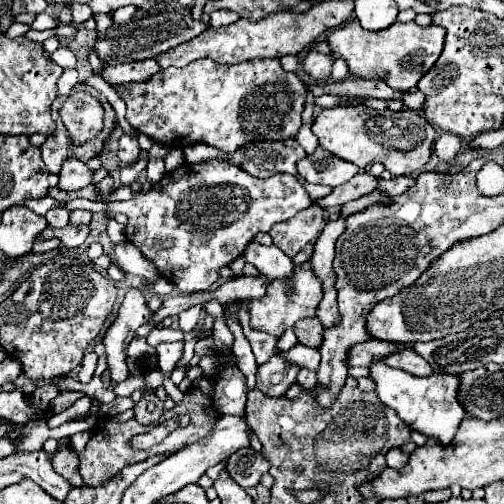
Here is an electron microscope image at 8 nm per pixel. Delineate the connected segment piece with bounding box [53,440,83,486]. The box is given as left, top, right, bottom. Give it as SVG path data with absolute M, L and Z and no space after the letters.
M59 440L59 452L53 458L53 468L57 474L61 474L71 486L83 486L83 480L79 476L79 458L69 450L67 440Z

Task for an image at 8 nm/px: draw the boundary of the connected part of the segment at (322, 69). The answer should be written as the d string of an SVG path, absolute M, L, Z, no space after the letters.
M311 50L311 52L303 58L303 62L301 62L303 70L305 70L315 82L327 82L327 80L329 80L329 76L331 76L331 64L333 64L333 58L331 58L331 56L327 58L327 54L319 54L319 52L315 52L315 50Z

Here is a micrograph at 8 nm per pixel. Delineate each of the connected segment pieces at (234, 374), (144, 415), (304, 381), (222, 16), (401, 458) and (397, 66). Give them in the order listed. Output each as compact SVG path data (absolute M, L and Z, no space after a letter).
M237 366L225 368L217 378L212 400L221 415L237 415L244 418L248 388L245 376Z
M145 392L143 398L135 404L133 412L135 412L135 420L139 420L139 424L149 426L149 424L159 422L165 410L163 410L163 402L155 394Z
M301 368L299 370L299 376L297 376L297 382L307 390L307 388L313 388L317 384L317 372L313 370L307 370L307 368Z
M215 10L215 12L211 12L211 26L229 26L229 24L233 24L237 20L239 20L239 14L231 12L231 10Z
M391 448L386 455L386 464L391 468L401 468L407 464L407 454L403 454L401 448Z
M351 18L347 24L335 28L327 42L331 46L331 56L345 60L349 72L357 78L379 78L387 82L391 88L411 90L423 78L423 74L435 64L439 52L443 50L445 32L439 26L421 28L415 22L395 22L389 28L371 32L361 28L361 24Z

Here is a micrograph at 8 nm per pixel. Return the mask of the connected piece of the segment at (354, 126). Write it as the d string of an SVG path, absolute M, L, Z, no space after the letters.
M367 106L325 108L313 120L311 130L319 138L319 146L337 158L353 162L359 168L381 162L393 176L421 172L431 156L435 142L435 130L413 110L401 110L395 114L395 118L389 118Z

